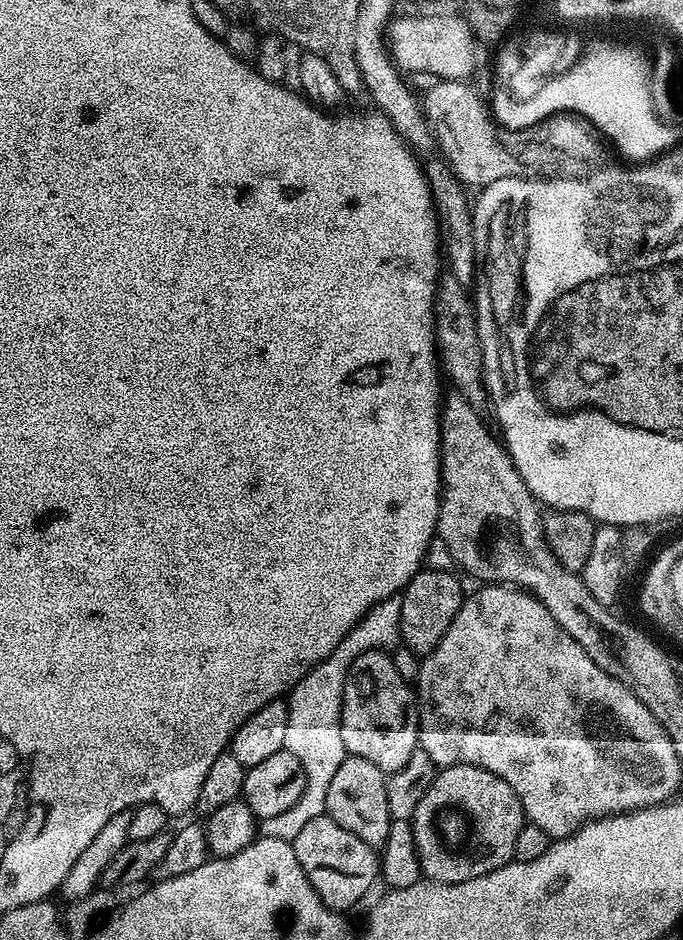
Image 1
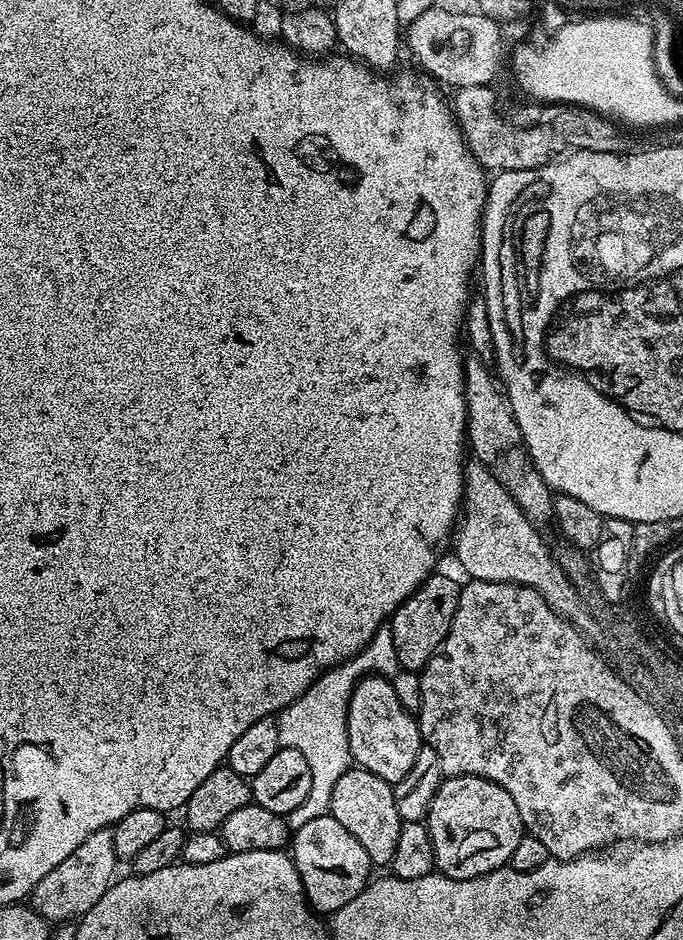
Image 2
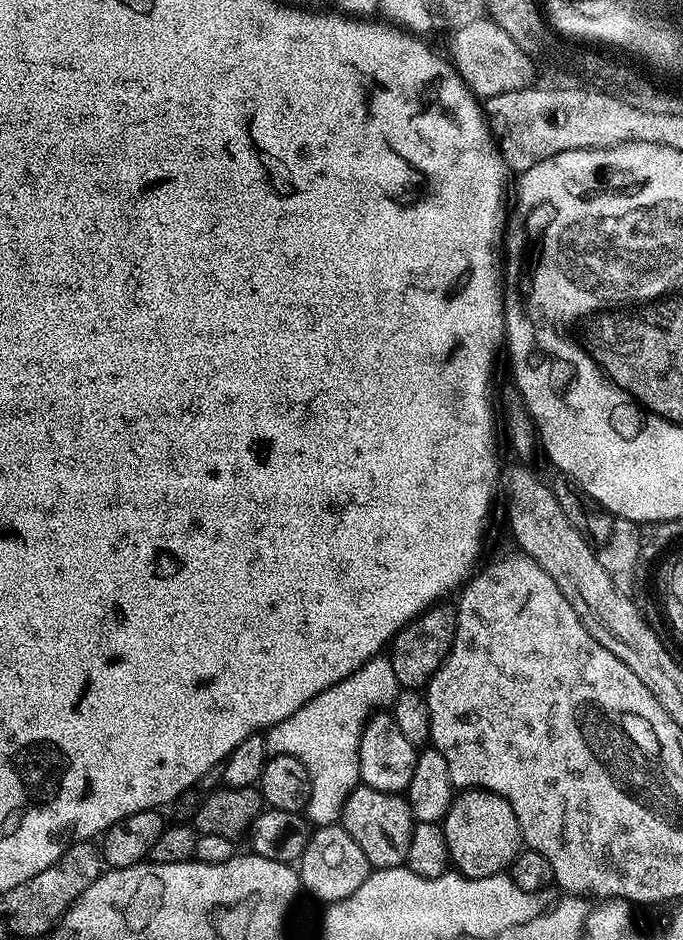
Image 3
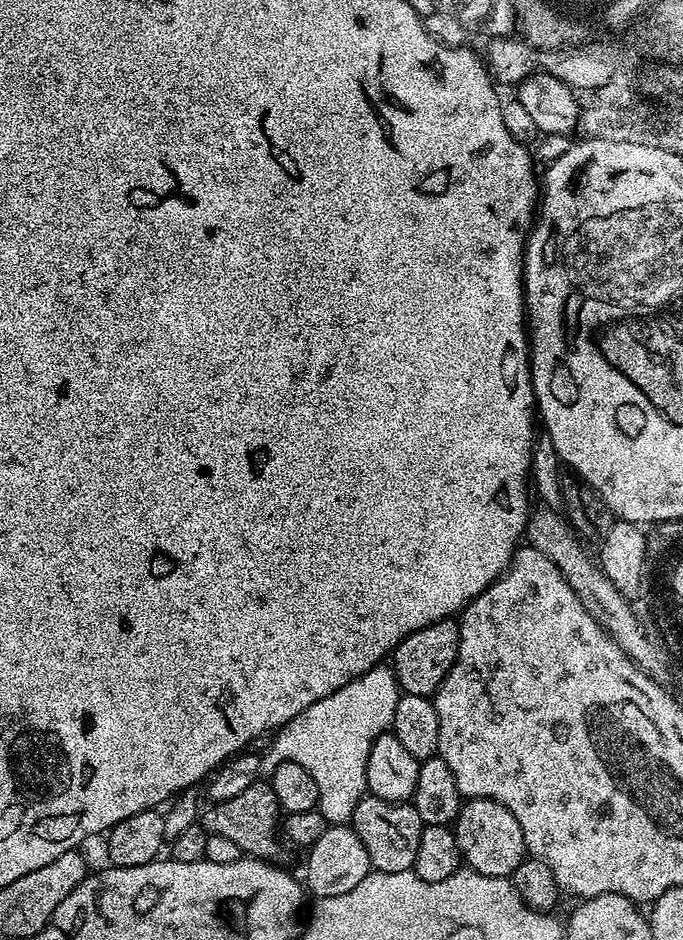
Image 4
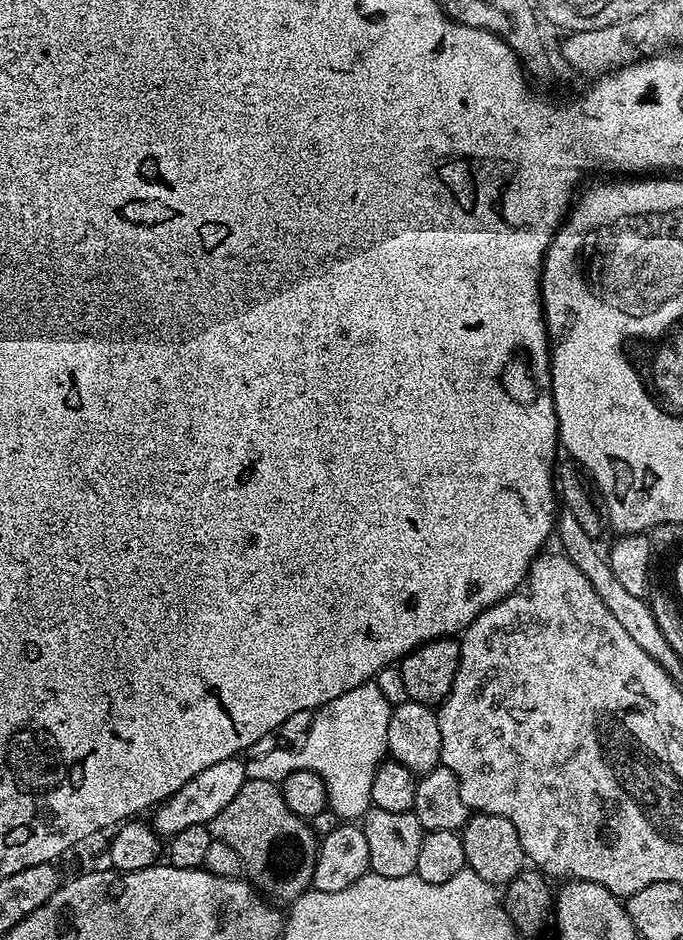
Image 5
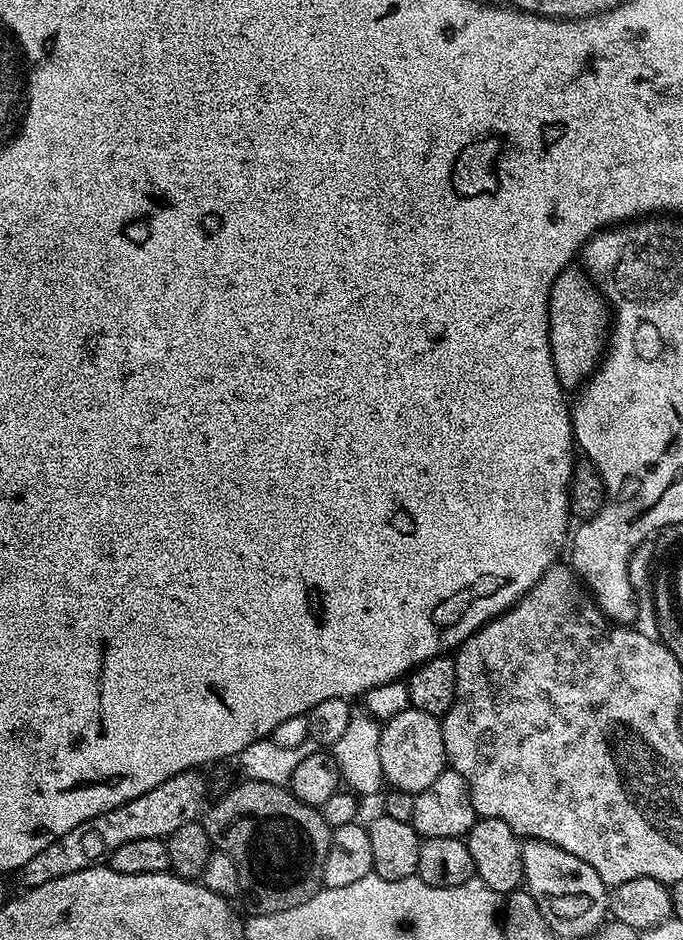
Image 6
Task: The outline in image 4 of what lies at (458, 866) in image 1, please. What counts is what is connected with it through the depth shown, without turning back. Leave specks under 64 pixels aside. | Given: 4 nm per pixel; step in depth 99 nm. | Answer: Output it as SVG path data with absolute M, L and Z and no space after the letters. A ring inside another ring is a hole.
M468 800L461 803L460 812L456 815L454 821L454 831L461 861L471 871L483 876L511 877L512 871L526 859L522 826L518 826L518 818L514 818L514 814L510 814L510 810L506 810L506 806L502 806L493 800Z

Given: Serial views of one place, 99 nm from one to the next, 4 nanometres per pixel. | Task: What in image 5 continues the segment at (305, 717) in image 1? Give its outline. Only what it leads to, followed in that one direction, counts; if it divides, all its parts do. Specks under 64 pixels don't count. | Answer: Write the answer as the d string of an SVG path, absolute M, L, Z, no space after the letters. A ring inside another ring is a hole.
M376 682L354 686L354 690L346 690L346 694L338 694L338 698L315 709L313 716L316 717L313 718L312 725L309 726L308 733L305 734L304 741L301 742L297 752L291 752L288 748L276 748L265 758L264 764L260 760L249 759L247 761L248 778L262 780L268 773L271 779L280 782L296 768L314 770L324 780L328 790L328 807L332 811L339 814L341 818L363 817L372 804L372 783L376 768L385 759L388 750L388 731L393 707L393 701L390 702L384 697L383 690L376 685Z

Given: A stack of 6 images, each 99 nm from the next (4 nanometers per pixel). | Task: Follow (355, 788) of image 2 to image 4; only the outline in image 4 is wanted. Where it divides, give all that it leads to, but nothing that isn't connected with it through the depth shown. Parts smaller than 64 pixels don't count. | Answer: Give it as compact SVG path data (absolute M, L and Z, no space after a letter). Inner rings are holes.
M365 794L354 806L350 826L358 834L372 868L378 872L411 872L414 858L418 858L418 838L422 838L424 823L411 802L391 804L382 798Z

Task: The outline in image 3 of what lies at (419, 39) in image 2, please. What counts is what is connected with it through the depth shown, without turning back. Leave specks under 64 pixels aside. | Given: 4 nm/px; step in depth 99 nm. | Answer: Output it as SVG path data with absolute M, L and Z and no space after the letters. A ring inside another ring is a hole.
M479 18L455 29L448 40L447 59L456 68L456 73L464 80L472 95L477 98L497 96L503 92L513 92L529 87L536 76L533 57L524 53L509 34L495 24L492 19Z

